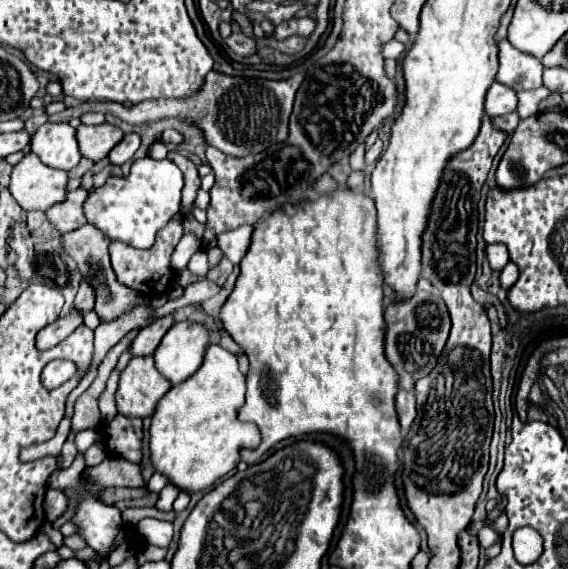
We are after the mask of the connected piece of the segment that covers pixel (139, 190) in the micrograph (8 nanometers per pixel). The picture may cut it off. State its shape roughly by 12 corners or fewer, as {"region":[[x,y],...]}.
{"region":[[142,158],[90,192],[88,222],[136,248],[180,210],[182,172]]}

